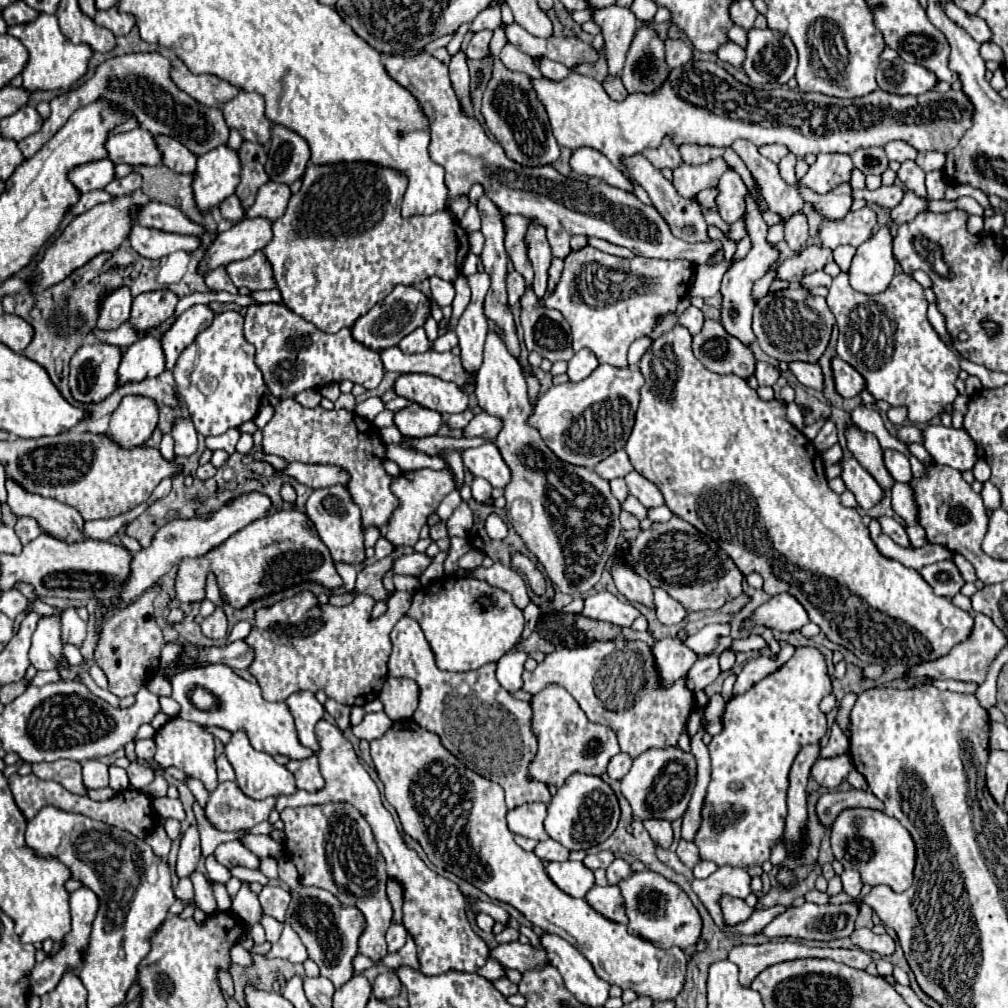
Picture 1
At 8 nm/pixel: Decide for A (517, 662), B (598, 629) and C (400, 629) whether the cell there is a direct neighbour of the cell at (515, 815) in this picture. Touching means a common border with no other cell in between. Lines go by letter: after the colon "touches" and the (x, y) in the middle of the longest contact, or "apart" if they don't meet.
A: apart
B: apart
C: touches (528, 802)

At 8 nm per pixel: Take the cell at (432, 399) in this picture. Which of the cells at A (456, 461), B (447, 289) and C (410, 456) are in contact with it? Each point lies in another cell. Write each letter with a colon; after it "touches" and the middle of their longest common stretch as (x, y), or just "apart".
A: apart
B: apart
C: apart

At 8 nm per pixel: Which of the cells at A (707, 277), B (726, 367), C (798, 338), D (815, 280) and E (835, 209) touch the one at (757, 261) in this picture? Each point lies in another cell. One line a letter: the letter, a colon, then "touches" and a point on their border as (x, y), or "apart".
A: touches (722, 277)
B: touches (733, 335)
C: touches (751, 321)
D: apart
E: apart

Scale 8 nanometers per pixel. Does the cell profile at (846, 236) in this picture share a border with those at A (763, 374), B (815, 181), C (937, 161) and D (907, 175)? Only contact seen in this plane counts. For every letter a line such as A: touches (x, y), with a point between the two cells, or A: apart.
A: apart
B: apart
C: apart
D: apart

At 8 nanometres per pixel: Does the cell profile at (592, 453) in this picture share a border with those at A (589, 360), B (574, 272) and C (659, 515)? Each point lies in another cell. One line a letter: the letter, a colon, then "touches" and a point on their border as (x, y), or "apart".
A: touches (585, 377)
B: touches (613, 365)
C: apart

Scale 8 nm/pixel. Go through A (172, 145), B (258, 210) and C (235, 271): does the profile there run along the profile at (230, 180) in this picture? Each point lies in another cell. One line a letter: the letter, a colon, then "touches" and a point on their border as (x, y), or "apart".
A: touches (195, 165)
B: apart
C: apart

